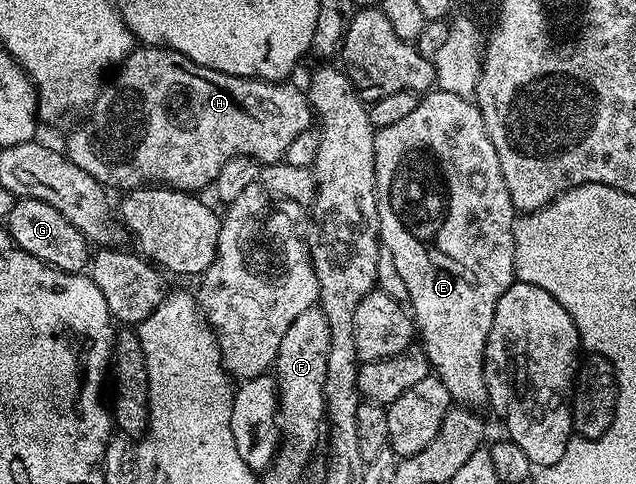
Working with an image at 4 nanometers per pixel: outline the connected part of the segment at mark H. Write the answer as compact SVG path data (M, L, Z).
M157 45L136 47L117 66L113 76L115 78L112 81L110 78L104 84L95 100L91 102L86 110L86 113L88 112L87 118L68 135L67 146L65 146L68 161L77 163L77 167L81 167L81 171L89 171L89 175L93 175L93 179L97 179L111 191L114 191L114 189L130 191L144 187L166 187L180 191L203 191L199 189L205 188L206 185L208 188L208 186L215 182L221 167L225 167L225 163L234 157L252 157L254 161L259 162L260 166L263 167L282 162L287 156L289 143L293 143L293 139L297 139L297 135L301 135L306 129L312 128L313 125L313 110L308 94L304 90L302 93L297 86L290 85L292 83L290 80L261 81L257 77L229 75L228 73L222 73L216 69L205 67L201 63L189 59L185 54L178 53L176 49L165 49Z

